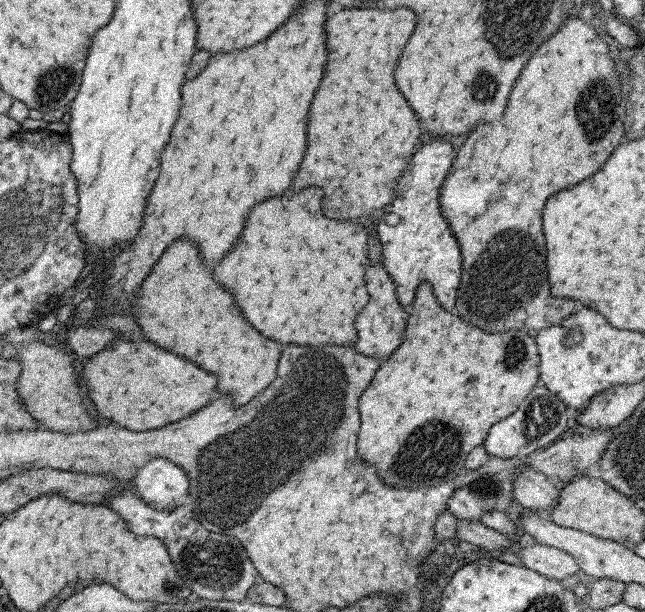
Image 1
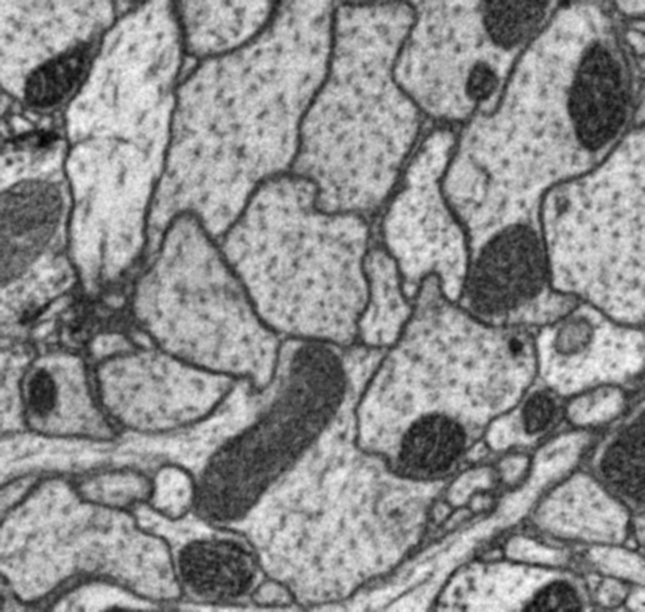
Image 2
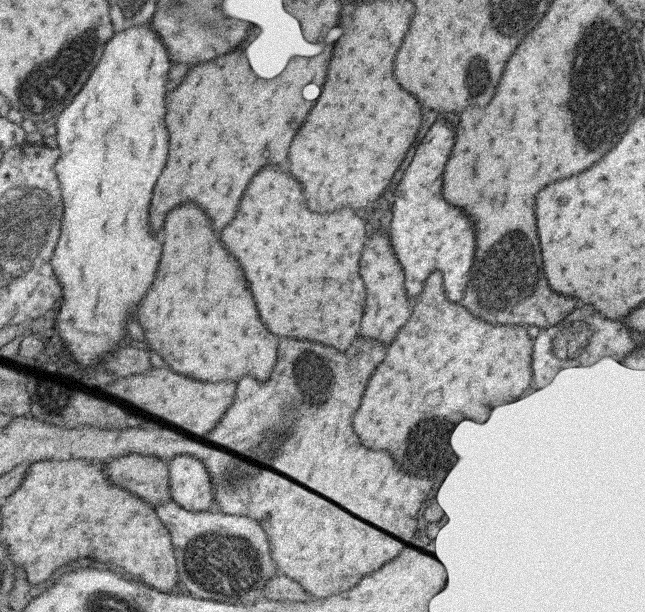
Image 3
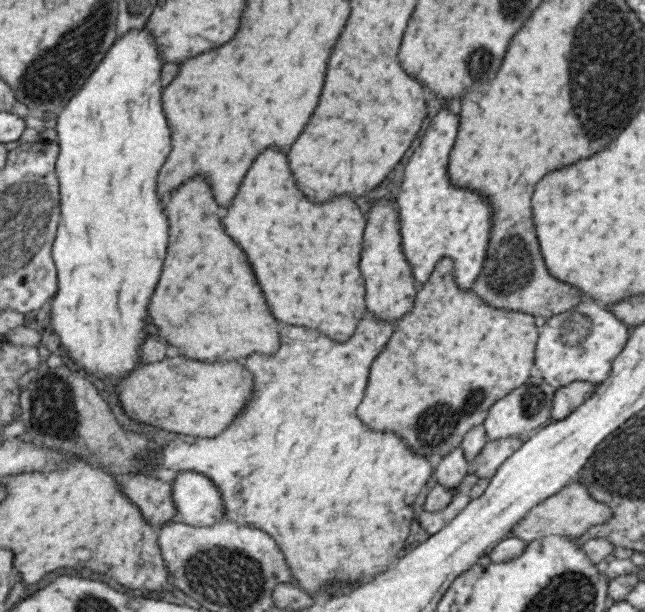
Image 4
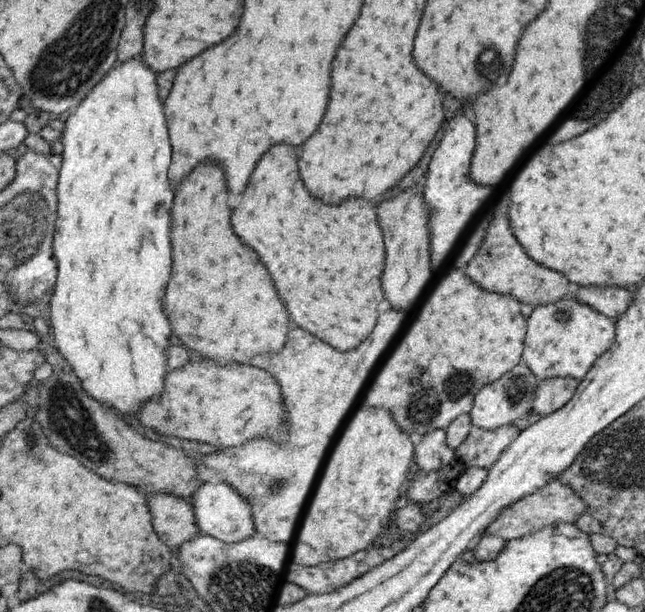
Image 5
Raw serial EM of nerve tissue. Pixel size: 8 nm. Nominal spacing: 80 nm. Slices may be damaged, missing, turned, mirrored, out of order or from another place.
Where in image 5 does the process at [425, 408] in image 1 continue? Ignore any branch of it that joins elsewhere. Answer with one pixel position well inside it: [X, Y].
[441, 336]

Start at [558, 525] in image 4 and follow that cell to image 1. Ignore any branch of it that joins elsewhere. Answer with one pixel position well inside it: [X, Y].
[589, 505]

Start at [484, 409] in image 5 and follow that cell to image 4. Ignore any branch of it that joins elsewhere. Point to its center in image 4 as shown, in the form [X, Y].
[527, 408]

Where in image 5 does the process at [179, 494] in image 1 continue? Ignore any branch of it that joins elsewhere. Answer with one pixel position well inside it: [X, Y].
[221, 512]

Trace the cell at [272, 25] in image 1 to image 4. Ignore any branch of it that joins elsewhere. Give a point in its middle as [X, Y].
[194, 14]

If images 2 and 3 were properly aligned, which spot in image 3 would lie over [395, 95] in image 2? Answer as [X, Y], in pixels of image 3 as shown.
[393, 99]

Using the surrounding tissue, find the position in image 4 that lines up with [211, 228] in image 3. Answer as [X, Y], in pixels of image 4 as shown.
[213, 223]

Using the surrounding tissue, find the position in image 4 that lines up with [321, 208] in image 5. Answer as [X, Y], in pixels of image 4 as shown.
[308, 200]

